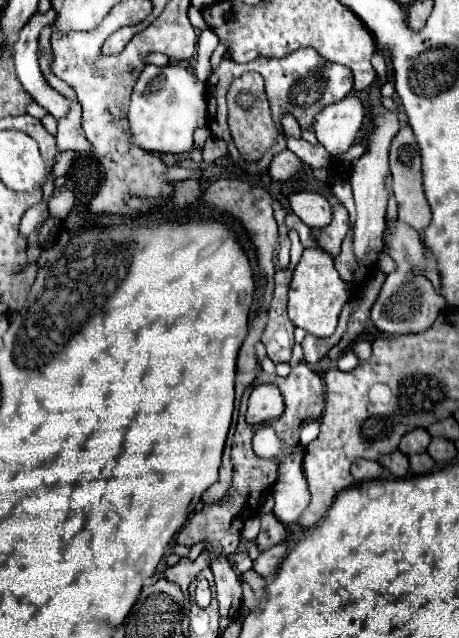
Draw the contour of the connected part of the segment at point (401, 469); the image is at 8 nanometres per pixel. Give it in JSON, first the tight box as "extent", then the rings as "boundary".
{"extent":[379,450,409,478],"boundary":[[[395,450],[395,452],[389,454],[389,456],[381,456],[381,458],[379,458],[379,464],[385,466],[385,468],[389,468],[391,474],[397,476],[397,478],[405,478],[405,476],[409,474],[409,460],[407,460],[407,456],[401,454],[399,450]]]}

